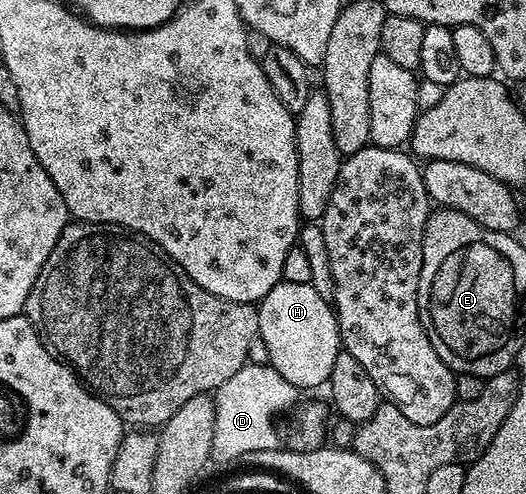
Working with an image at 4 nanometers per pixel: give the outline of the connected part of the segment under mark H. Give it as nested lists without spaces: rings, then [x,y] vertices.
[[[282,280],[261,298],[257,315],[259,342],[269,353],[268,365],[277,369],[279,376],[283,376],[287,384],[297,387],[298,391],[324,387],[331,376],[335,356],[343,350],[341,329],[337,326],[337,316],[331,303],[315,292],[310,282],[291,284]]]

